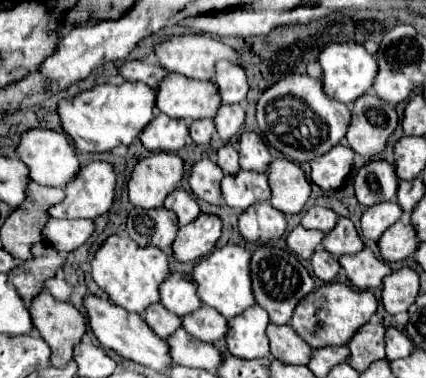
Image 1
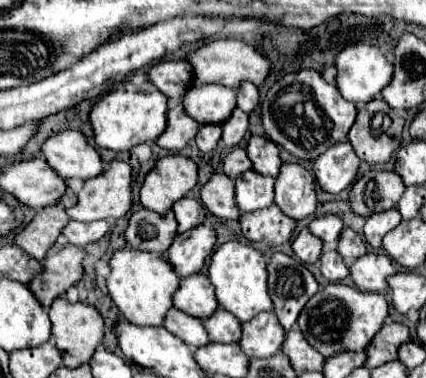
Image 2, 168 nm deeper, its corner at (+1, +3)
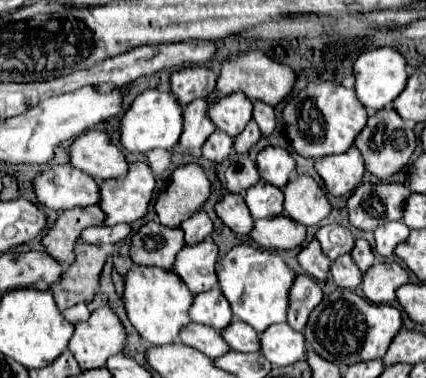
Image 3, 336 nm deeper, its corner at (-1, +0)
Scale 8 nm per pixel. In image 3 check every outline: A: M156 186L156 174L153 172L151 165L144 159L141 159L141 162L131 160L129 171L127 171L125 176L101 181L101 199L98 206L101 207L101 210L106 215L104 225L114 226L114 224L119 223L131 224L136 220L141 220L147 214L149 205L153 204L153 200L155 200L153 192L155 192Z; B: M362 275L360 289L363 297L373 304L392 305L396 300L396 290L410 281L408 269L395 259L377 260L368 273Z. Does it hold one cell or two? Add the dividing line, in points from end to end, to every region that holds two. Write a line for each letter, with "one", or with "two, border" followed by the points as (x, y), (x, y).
A: one
B: one

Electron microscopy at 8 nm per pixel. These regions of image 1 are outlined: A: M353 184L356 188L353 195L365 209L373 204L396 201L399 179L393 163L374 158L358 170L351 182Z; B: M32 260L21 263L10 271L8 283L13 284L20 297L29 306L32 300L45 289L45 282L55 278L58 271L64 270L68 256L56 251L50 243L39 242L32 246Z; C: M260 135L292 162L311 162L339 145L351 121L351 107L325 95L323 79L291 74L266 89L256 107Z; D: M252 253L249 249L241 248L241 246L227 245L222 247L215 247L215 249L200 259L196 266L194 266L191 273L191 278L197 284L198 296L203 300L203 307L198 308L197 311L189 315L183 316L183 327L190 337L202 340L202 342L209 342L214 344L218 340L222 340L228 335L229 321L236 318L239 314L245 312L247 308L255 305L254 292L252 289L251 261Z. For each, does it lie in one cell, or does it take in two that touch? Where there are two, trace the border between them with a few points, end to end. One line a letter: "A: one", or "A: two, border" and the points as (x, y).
A: one
B: one
C: one
D: two, border (203, 305), (213, 307), (229, 320)

